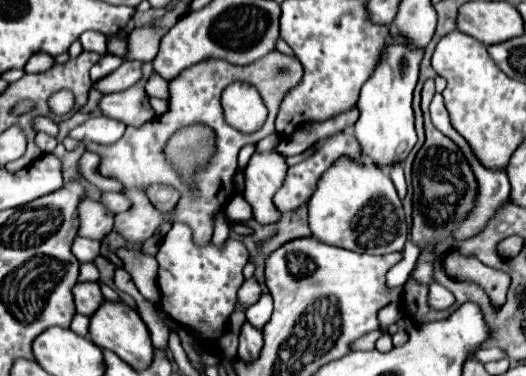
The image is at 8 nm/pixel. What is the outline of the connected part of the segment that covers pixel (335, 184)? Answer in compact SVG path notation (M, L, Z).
M340 158L326 170L308 202L308 222L312 236L320 242L352 252L400 252L408 240L408 224L396 188L390 176L372 162L358 164Z

